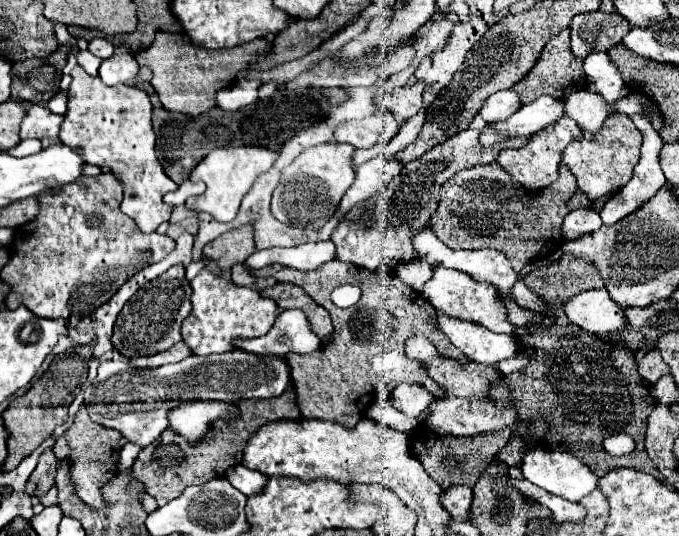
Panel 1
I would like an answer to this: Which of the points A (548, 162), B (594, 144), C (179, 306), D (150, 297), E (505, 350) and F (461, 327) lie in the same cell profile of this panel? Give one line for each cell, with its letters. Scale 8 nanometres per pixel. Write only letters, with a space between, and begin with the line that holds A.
A
B
C D
E F

